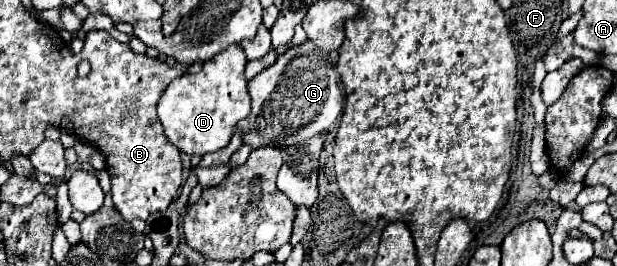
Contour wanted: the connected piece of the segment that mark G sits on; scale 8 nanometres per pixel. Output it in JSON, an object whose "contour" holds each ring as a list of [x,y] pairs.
{"contour":[[[312,41],[292,45],[278,55],[274,65],[248,81],[252,109],[250,117],[240,121],[236,129],[244,133],[244,143],[254,149],[264,145],[284,149],[290,145],[300,145],[314,135],[326,135],[344,107],[344,95],[338,81],[338,71],[330,53],[316,49]]]}

